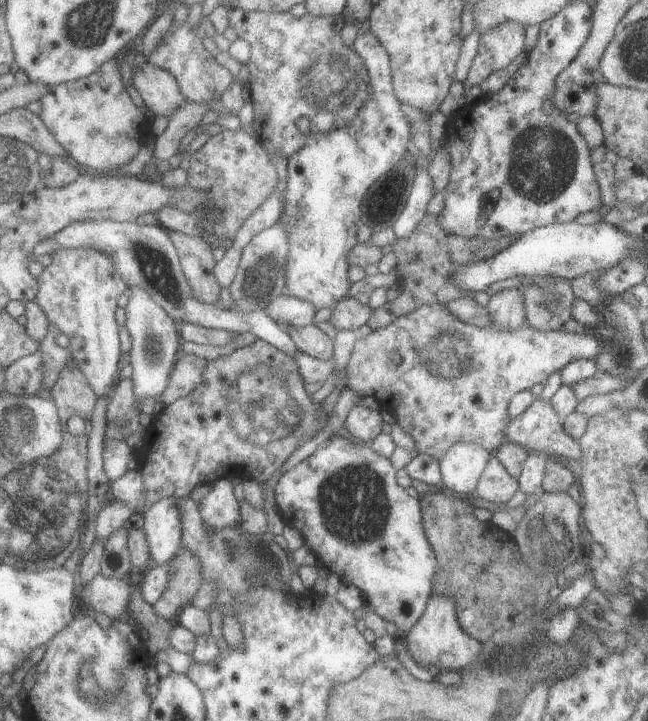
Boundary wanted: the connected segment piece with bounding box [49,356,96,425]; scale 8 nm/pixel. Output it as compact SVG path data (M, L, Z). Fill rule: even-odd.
M71 356L58 374L58 377L49 392L58 410L61 425L71 418L80 416L88 418L96 401L96 394L89 388L87 378L81 374L75 356Z

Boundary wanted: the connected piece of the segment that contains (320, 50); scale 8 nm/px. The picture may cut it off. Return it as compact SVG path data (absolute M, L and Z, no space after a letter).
M235 6L228 10L228 26L233 28L237 39L243 39L250 46L250 57L247 61L247 68L249 69L248 77L248 90L250 91L250 103L253 110L253 122L251 122L251 130L253 130L253 137L261 144L261 147L267 152L281 152L284 153L285 160L291 158L291 154L295 154L295 150L299 150L299 146L303 146L303 142L309 138L309 136L319 136L319 134L325 134L325 132L331 132L331 130L339 130L343 126L347 126L351 122L351 118L357 116L357 110L365 104L367 100L367 94L369 94L369 78L365 66L363 66L363 60L357 56L357 53L348 46L340 38L341 28L345 24L340 15L335 16L313 16L302 15L298 18L293 18L289 11L279 13L262 12L258 10L249 10L245 12L243 8L239 10Z

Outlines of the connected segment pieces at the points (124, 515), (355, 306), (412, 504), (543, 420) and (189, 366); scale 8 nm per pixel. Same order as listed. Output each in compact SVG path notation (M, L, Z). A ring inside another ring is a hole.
M107 498L101 510L96 514L95 524L93 524L95 540L104 543L115 528L119 528L128 522L132 514L133 510L129 510L127 506Z
M355 297L341 299L333 308L328 321L336 331L357 330L366 324L372 313L367 304L361 304Z
M341 436L337 438L328 438L321 443L314 452L307 456L306 459L301 460L286 472L279 476L275 488L273 488L275 504L279 508L279 513L285 516L285 519L291 523L291 526L299 531L299 534L304 540L305 546L315 556L317 565L325 568L329 572L333 572L335 576L341 580L342 585L355 586L359 590L360 598L363 604L367 603L371 606L373 613L377 614L385 622L391 622L396 628L396 636L405 634L413 623L423 614L426 600L431 593L431 579L434 572L437 570L435 557L433 551L423 535L423 528L421 527L421 513L419 512L419 502L415 498L409 496L407 491L395 482L395 468L391 465L389 457L379 456L371 450L369 443L363 441L363 446L353 444Z
M536 397L531 406L527 406L521 414L510 418L507 428L504 430L504 442L513 442L521 448L525 448L525 452L543 454L546 458L565 458L565 460L573 460L580 462L581 447L575 439L572 439L562 428L561 420L553 408L551 408L550 400L542 400Z
M179 353L166 380L166 387L157 400L166 405L191 394L193 388L201 382L201 374L205 366L207 366L205 358Z

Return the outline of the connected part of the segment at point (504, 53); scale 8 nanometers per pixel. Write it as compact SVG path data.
M501 20L499 24L487 28L478 38L477 51L468 69L469 80L482 80L497 70L505 69L513 58L521 52L525 42L525 28L513 20Z

